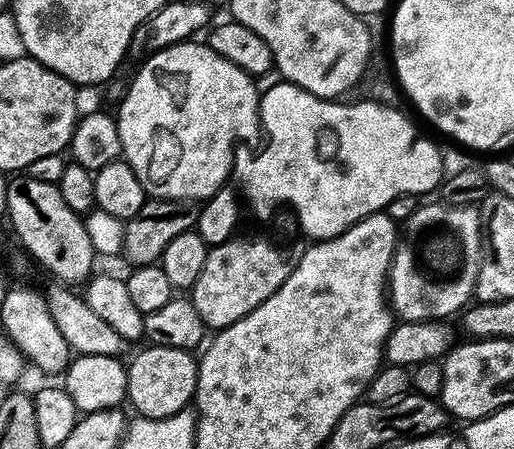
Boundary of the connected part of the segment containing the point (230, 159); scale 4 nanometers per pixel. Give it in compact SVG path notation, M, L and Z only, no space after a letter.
M185 42L175 44L173 48L167 48L154 56L148 57L143 61L140 73L136 76L132 88L127 89L126 95L123 97L122 103L119 105L118 123L120 125L120 141L124 147L123 159L134 170L134 174L138 178L138 182L142 182L145 193L149 197L157 200L166 200L169 202L196 202L192 200L201 200L207 202L225 187L233 168L236 168L235 143L238 138L254 138L259 141L262 136L262 125L260 123L260 101L261 93L256 93L257 81L246 75L242 70L238 70L238 66L234 66L230 62L226 62L226 58L222 58L218 54L214 54L214 50L208 47L207 43Z

